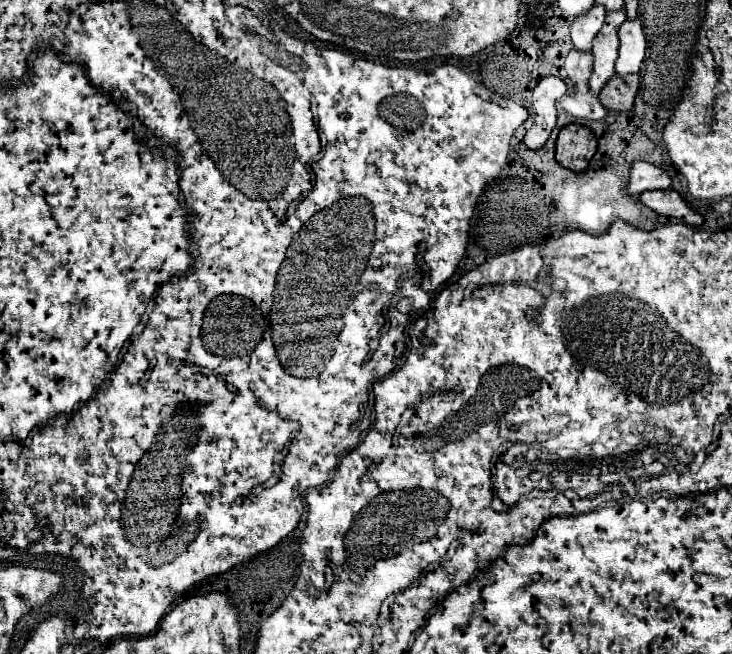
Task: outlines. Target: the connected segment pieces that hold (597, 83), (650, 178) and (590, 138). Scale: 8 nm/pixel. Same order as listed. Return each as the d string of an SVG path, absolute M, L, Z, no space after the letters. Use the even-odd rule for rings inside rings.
M625 9L619 13L607 13L605 25L597 33L593 41L593 75L589 79L591 91L599 95L599 91L605 87L605 83L615 75L615 59L619 51L619 27L625 23Z
M635 161L631 167L631 181L627 185L627 193L629 195L639 195L643 191L655 191L655 189L669 189L671 187L671 179L669 175L645 161Z
M571 123L559 131L555 159L565 169L583 173L589 167L589 161L595 155L595 151L597 151L597 141L587 127Z

